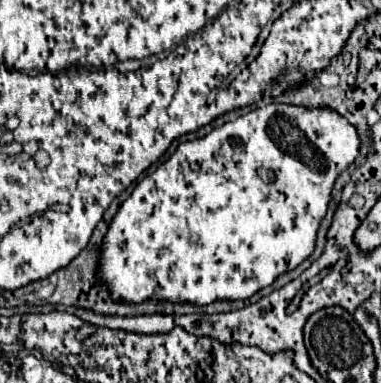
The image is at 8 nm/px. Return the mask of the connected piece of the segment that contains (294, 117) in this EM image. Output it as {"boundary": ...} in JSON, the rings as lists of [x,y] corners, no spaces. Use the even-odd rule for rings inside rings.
{"boundary":[[[271,103],[261,109],[255,109],[235,121],[225,123],[223,127],[213,129],[209,135],[197,139],[197,141],[187,141],[177,147],[177,151],[161,163],[151,175],[143,177],[129,199],[121,205],[119,213],[113,217],[113,223],[107,231],[103,251],[101,251],[101,271],[97,277],[109,285],[111,297],[115,301],[131,301],[139,303],[143,299],[167,299],[167,301],[191,301],[195,305],[207,305],[217,299],[247,299],[259,289],[271,285],[275,277],[281,273],[295,269],[303,259],[307,259],[313,249],[315,249],[315,237],[321,219],[325,217],[327,205],[329,205],[329,195],[333,189],[333,183],[337,175],[347,169],[359,155],[359,139],[355,133],[355,127],[347,123],[341,115],[329,109],[305,109],[305,107],[293,107],[293,105],[281,105],[281,103]],[[259,169],[269,169],[271,179],[265,179]]]}

